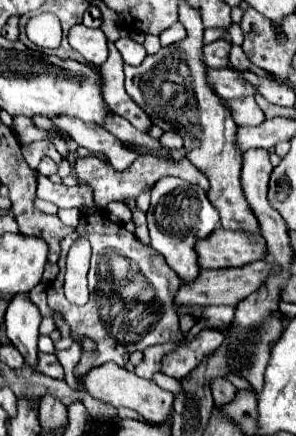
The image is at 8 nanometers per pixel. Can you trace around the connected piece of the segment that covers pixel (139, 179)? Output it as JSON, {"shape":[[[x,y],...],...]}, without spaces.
{"shape":[[[85,156],[85,158],[77,158],[75,164],[73,164],[73,170],[75,170],[75,178],[89,186],[93,190],[93,202],[95,202],[95,208],[99,210],[105,210],[109,202],[123,202],[125,198],[139,198],[145,190],[151,190],[155,186],[157,180],[165,178],[165,176],[179,176],[191,184],[197,184],[201,186],[203,190],[209,190],[209,180],[189,162],[189,160],[179,160],[179,164],[171,164],[163,158],[157,158],[157,156],[139,156],[127,170],[115,170],[109,162],[97,158],[97,156]]]}

